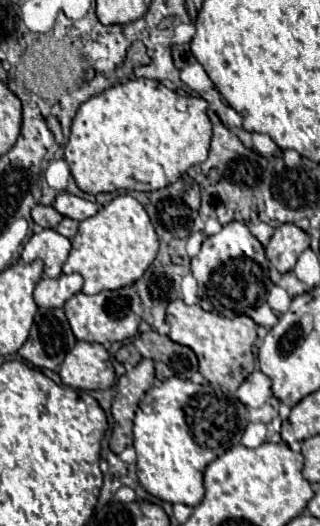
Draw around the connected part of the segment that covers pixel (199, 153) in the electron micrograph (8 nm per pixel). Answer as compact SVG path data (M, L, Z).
M132 79L90 97L80 105L72 121L70 141L64 149L64 159L70 165L76 185L90 195L122 189L152 192L168 187L170 183L180 179L180 175L184 175L192 165L202 163L208 157L212 123L206 115L206 107L208 103L202 97L178 95L176 91L152 79Z

